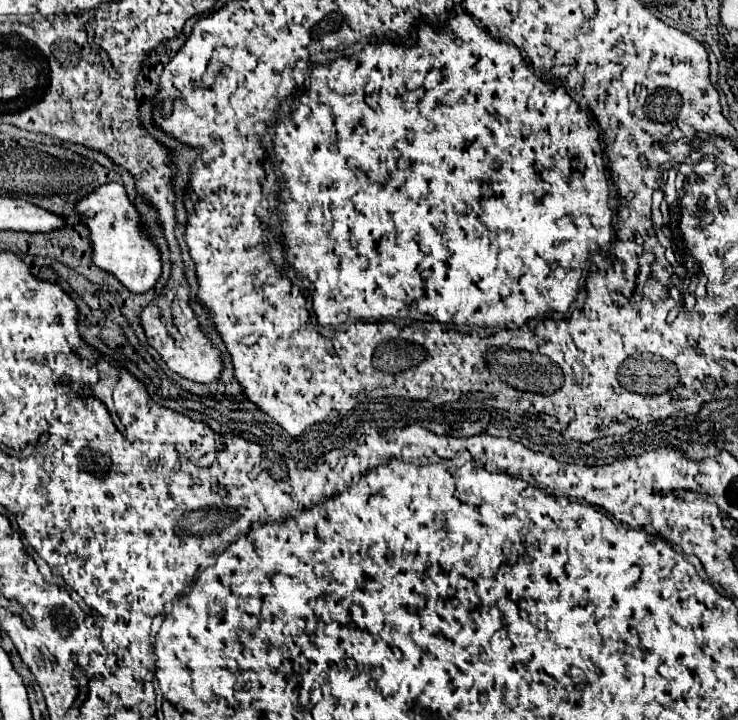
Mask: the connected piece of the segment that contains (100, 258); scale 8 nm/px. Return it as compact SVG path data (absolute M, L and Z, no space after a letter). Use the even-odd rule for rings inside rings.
M112 182L100 190L94 190L88 194L88 198L82 198L78 202L78 212L92 232L96 266L114 274L134 294L144 294L158 284L162 274L158 244L150 238L150 232L142 222L142 214L136 210L134 202L130 202L122 184Z

